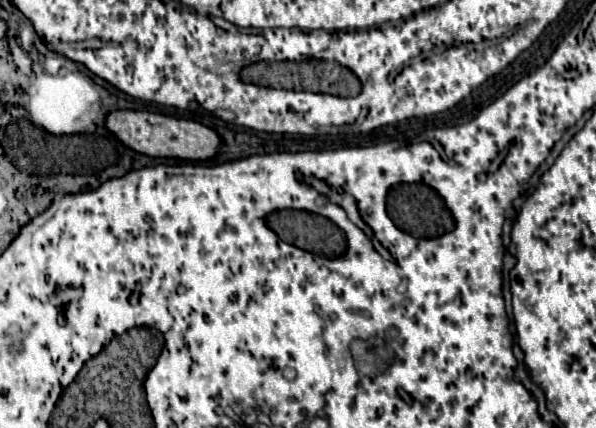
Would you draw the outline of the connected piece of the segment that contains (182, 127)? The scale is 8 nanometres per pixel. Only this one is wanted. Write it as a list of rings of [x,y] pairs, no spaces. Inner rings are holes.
[[[117,110],[107,116],[107,128],[131,150],[153,158],[179,158],[179,160],[209,160],[217,154],[223,140],[219,134],[199,122],[153,114],[145,110]]]

